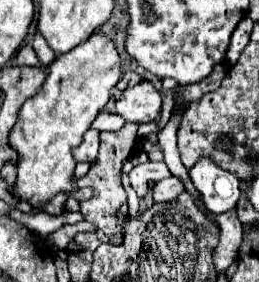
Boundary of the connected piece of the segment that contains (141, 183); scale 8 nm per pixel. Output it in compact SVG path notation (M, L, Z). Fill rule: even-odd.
M147 161L143 165L137 165L133 167L131 171L131 187L135 189L135 193L139 197L143 197L147 193L147 183L149 181L161 181L165 177L169 177L169 169L165 163L153 163L153 161Z

